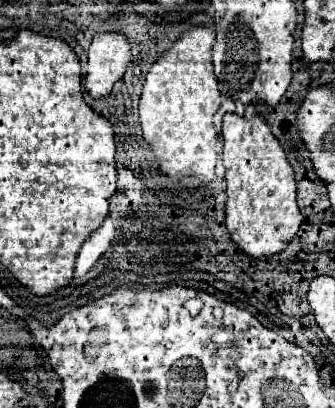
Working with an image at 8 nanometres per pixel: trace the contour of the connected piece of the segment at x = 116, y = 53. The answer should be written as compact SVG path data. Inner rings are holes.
M95 34L87 50L85 90L93 98L111 94L113 84L123 78L131 62L129 42L121 34Z

